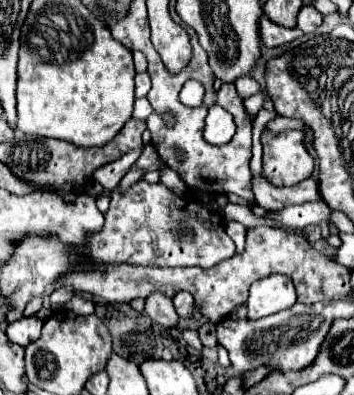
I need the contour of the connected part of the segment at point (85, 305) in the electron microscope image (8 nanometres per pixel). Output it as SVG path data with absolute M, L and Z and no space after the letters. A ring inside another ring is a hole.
M75 295L75 297L67 303L67 309L73 311L73 313L77 313L77 315L89 315L89 313L95 311L95 305L93 305L91 301L87 301L87 299Z

